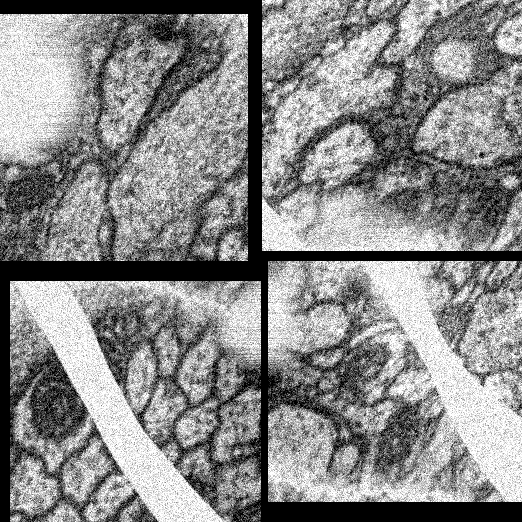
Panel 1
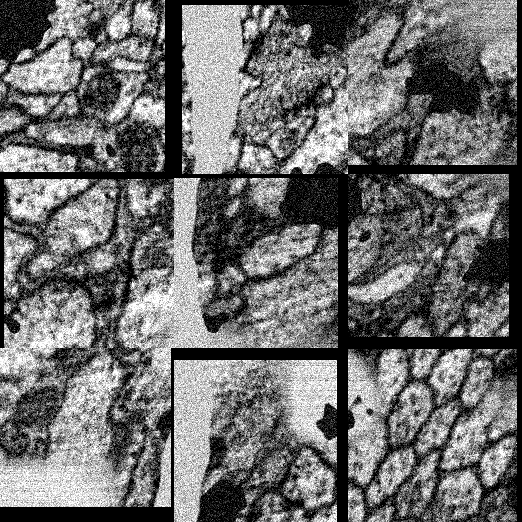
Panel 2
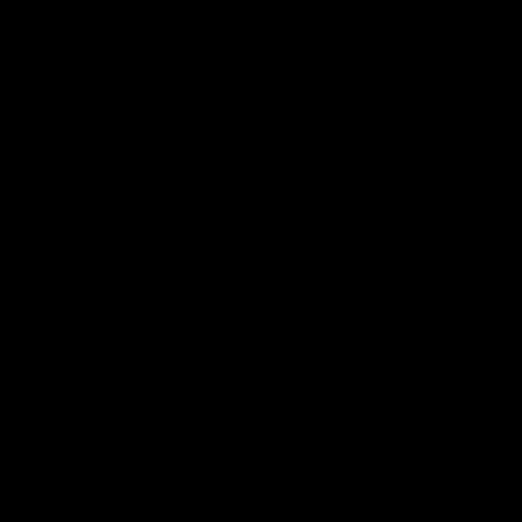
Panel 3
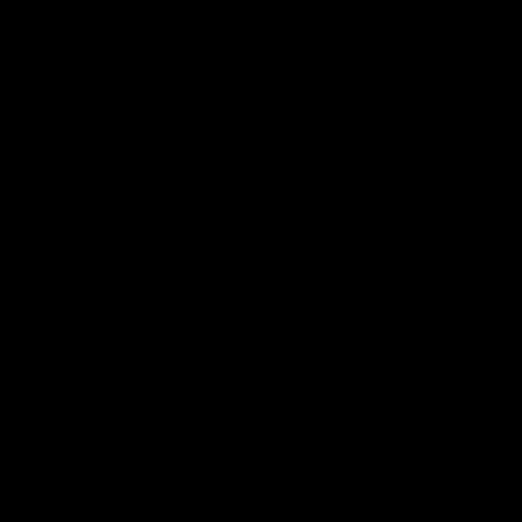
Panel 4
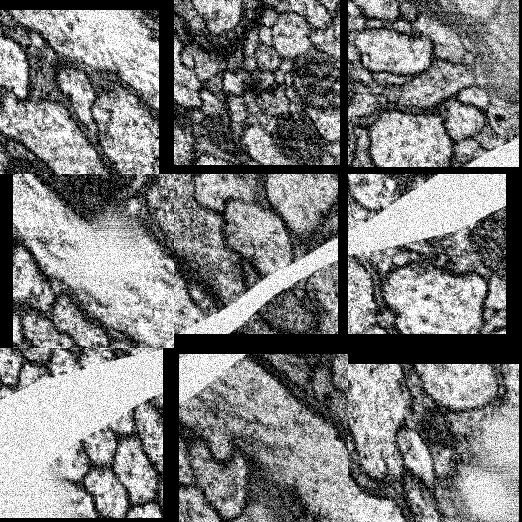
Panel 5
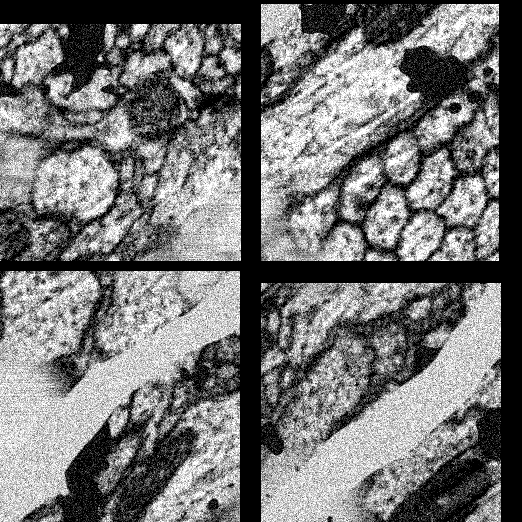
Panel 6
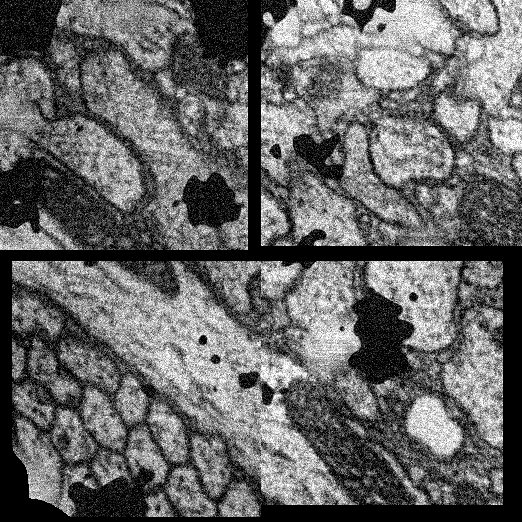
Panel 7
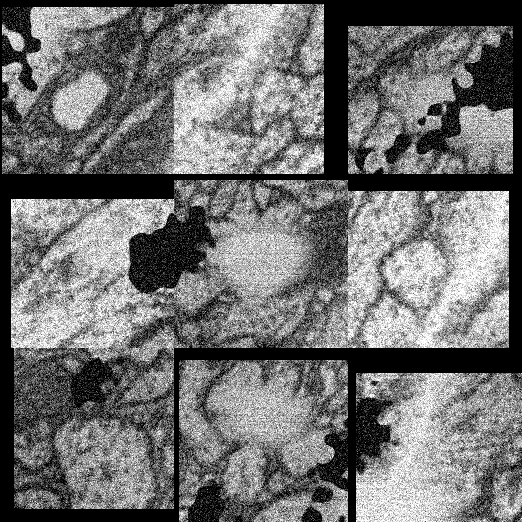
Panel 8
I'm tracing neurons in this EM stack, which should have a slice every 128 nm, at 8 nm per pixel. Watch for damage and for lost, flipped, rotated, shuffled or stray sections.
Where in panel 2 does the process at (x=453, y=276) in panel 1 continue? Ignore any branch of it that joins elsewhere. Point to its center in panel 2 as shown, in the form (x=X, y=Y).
(x=145, y=21)

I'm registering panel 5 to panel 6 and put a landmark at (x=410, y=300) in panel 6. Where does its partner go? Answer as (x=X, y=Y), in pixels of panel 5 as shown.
(x=38, y=21)

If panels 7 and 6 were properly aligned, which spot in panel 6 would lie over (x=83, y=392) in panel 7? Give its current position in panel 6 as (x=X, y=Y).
(x=450, y=167)

